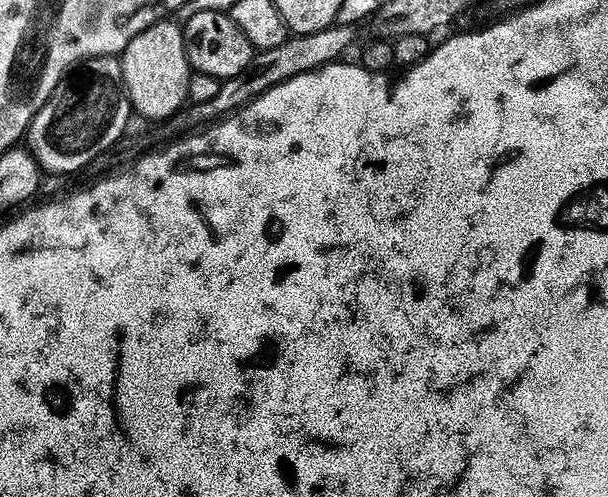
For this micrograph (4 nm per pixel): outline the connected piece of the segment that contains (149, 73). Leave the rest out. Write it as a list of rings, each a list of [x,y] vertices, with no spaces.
[[[152,27],[141,35],[133,34],[120,60],[119,78],[122,80],[123,90],[124,87],[128,90],[128,99],[142,118],[150,119],[149,121],[169,120],[188,103],[190,68],[184,55],[181,36],[177,32],[175,35],[172,31]]]

